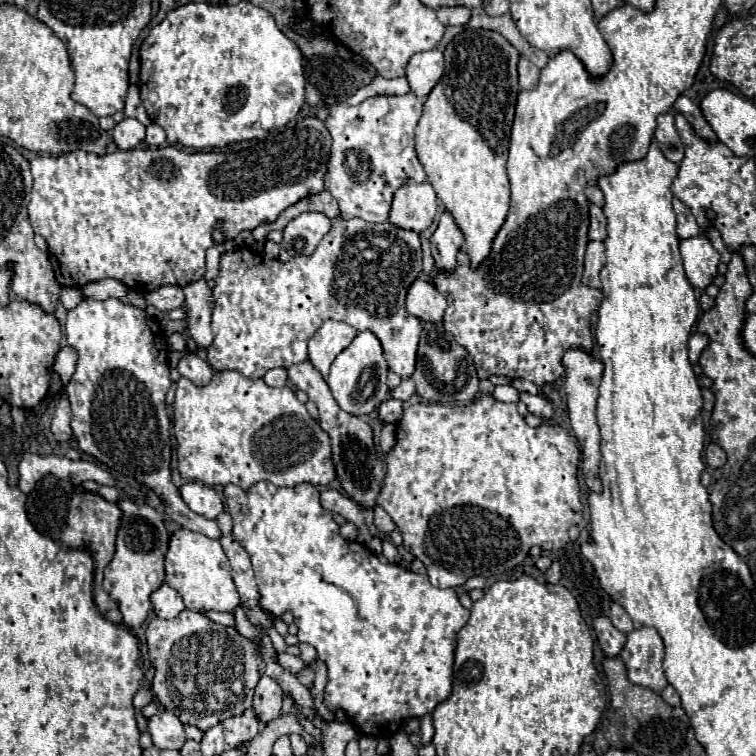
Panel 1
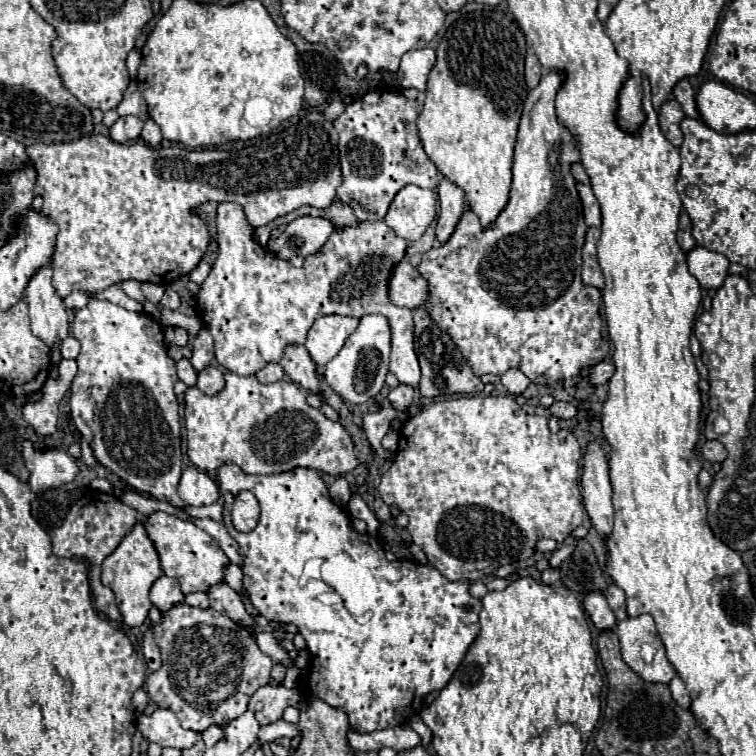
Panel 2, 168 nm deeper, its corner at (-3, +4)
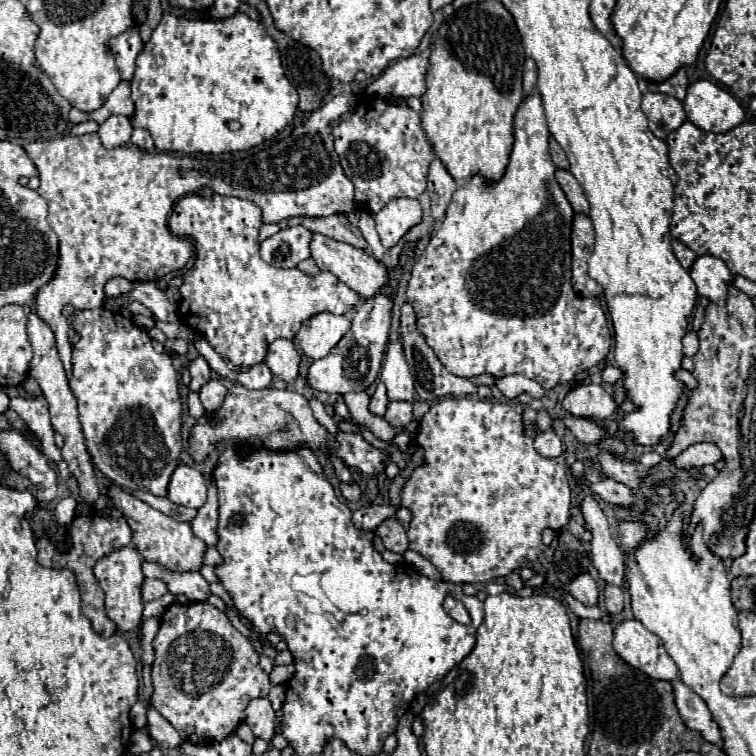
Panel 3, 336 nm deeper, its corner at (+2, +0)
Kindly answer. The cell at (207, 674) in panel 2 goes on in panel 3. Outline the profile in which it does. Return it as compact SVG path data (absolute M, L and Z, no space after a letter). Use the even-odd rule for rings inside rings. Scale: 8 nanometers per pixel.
M189 602L189 604L171 604L161 616L159 632L153 640L155 662L151 670L153 694L149 704L171 722L171 726L187 742L211 744L235 732L239 722L245 718L245 708L251 698L267 696L271 682L269 676L259 666L257 652L251 646L251 640L233 628L229 618L219 612L209 602Z

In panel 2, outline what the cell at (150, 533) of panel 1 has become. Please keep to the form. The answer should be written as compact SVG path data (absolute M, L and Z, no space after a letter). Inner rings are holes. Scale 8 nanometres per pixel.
M138 522L134 526L134 530L128 536L124 536L120 546L110 556L106 556L106 560L102 562L102 584L112 588L114 596L116 596L116 604L122 612L126 626L142 626L144 624L148 610L152 606L148 592L158 576L162 576L158 554L144 530L144 524Z

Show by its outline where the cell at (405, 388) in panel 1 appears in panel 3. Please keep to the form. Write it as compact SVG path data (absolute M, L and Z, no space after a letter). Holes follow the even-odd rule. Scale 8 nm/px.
M391 400L387 404L385 420L395 428L405 428L411 422L411 402L405 400Z

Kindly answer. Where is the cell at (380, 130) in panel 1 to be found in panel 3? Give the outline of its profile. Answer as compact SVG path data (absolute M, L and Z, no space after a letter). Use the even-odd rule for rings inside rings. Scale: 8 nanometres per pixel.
M381 98L359 104L347 120L333 128L333 136L343 172L355 186L359 210L377 214L397 196L419 198L425 192L429 164L435 154L419 126L419 114L407 104L387 104Z

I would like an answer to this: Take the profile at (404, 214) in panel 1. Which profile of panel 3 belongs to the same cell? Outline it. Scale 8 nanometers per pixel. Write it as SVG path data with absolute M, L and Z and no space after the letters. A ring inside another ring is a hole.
M393 198L375 214L375 228L385 248L395 246L415 224L421 222L421 204L415 198Z

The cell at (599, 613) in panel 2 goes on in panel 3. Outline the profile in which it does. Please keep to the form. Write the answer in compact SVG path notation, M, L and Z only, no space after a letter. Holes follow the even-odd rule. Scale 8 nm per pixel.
M581 574L581 578L575 578L571 584L569 584L569 594L583 602L585 606L597 606L597 584L595 580L589 576L589 574Z

